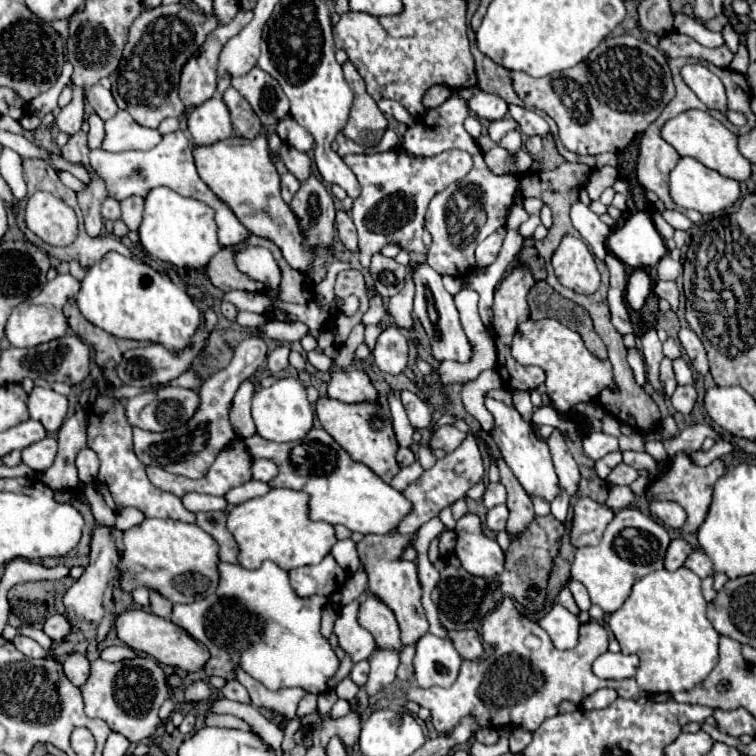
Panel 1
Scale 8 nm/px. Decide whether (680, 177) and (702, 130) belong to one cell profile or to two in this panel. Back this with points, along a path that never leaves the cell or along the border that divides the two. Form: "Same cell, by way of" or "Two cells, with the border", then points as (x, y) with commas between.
Two cells, with the border (680, 157), (694, 158), (697, 162), (701, 162), (701, 164), (718, 172), (721, 176), (737, 180), (740, 183)

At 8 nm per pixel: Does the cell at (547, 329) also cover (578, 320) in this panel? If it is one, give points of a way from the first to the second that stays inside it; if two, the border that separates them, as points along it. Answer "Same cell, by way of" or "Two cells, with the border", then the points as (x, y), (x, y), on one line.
Two cells, with the border (530, 319), (536, 321), (545, 318), (558, 320), (567, 328), (581, 333), (589, 352), (592, 352), (601, 360), (608, 359)

